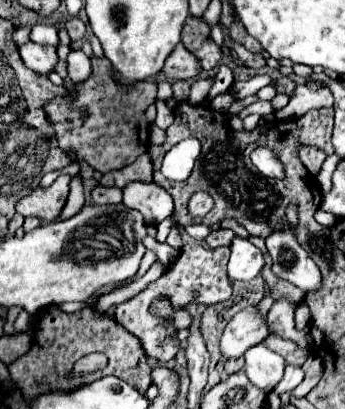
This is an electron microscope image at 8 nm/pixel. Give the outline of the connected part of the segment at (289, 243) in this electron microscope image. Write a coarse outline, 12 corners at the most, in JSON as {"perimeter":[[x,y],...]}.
{"perimeter":[[297,212],[289,228],[265,238],[271,270],[309,292],[321,272],[295,238]]}

